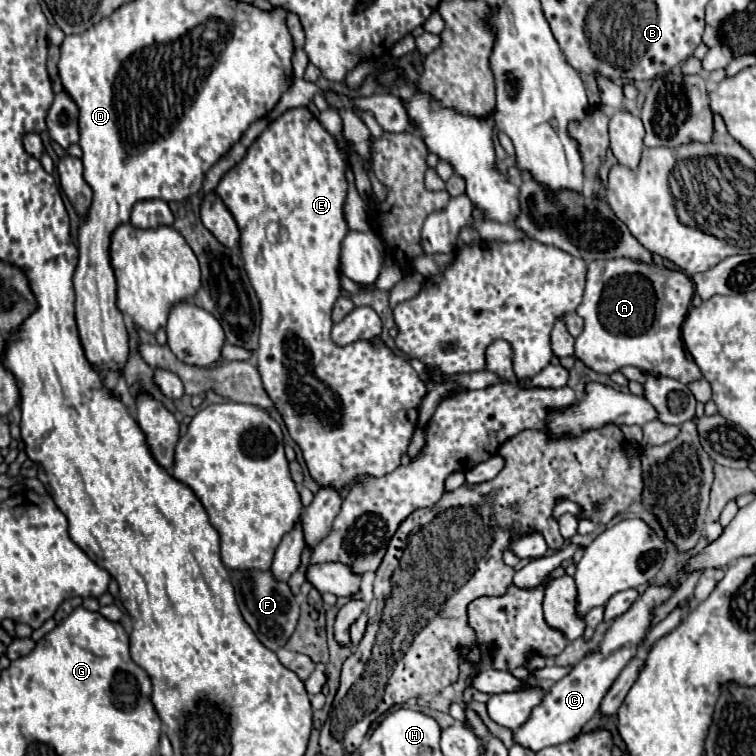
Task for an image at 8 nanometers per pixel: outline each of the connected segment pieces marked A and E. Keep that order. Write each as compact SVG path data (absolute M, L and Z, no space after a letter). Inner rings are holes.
M630 259L592 261L586 271L584 297L576 309L584 319L584 331L576 337L574 359L580 359L592 371L606 375L612 375L626 365L634 365L650 375L664 375L680 383L700 379L702 373L694 359L686 357L682 337L678 335L690 309L694 283L682 271L666 267L663 270L664 273L658 265L634 263Z
M296 107L296 109L288 109L284 115L280 115L276 121L272 121L260 135L258 139L248 147L244 159L232 167L228 173L222 175L216 193L222 197L222 201L226 203L226 207L230 209L230 213L234 215L238 229L240 229L240 251L242 251L242 259L244 259L244 269L248 273L248 279L256 291L256 297L260 301L260 315L262 315L262 323L260 323L260 347L256 351L258 357L258 371L262 375L262 383L266 393L270 395L270 399L274 401L276 409L280 411L290 437L298 443L298 447L302 449L304 461L308 465L310 475L322 485L322 487L352 487L356 481L356 475L386 475L390 471L394 471L400 465L402 455L406 453L408 445L410 445L410 437L414 433L414 425L416 425L416 417L418 417L418 405L426 395L426 385L424 381L418 377L418 373L412 369L410 361L406 357L394 355L392 349L380 339L368 339L368 341L354 341L350 345L336 345L330 337L332 331L332 305L340 295L340 243L348 233L348 225L344 221L344 201L346 201L346 189L348 189L348 181L346 181L346 167L348 167L348 147L344 151L340 151L336 147L336 139L316 121L316 117L306 109L306 107ZM270 221L278 221L288 229L288 239L284 243L270 243L266 239L266 225ZM258 257L264 259L264 263L258 263Z

